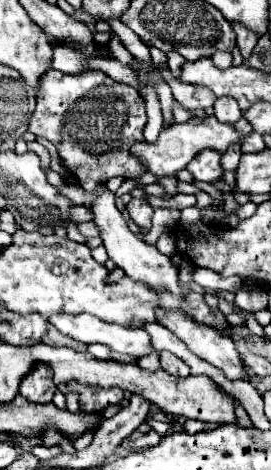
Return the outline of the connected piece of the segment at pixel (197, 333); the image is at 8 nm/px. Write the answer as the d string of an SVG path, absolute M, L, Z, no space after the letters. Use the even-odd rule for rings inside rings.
M175 313L175 317L163 317L161 325L173 331L193 355L221 369L229 381L247 379L241 357L229 337L215 333L215 329L207 329L207 325L195 325L195 321L179 317L179 313Z

